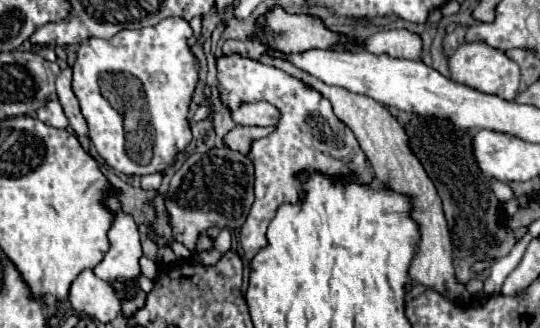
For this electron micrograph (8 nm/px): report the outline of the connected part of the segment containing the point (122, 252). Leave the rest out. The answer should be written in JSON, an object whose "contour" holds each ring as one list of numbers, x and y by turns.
{"contour":[[107,195,107,197,103,199,103,205,105,205,105,207,111,211,111,215,113,215,111,229,109,229,109,233,107,233,111,247,109,247,105,259,103,259,93,271,95,271,95,275,97,275,99,279,107,281,109,285,113,285,113,283,123,283,123,285,125,285,123,289,117,289,117,291,115,291,115,295,117,295,119,299,133,299,133,297,137,295,137,291,139,291,139,287,135,285,135,279,141,275,139,259,143,257,137,223,135,223,135,219,133,219,131,213,125,213,125,211,123,211,123,205,121,205,119,197]]}

